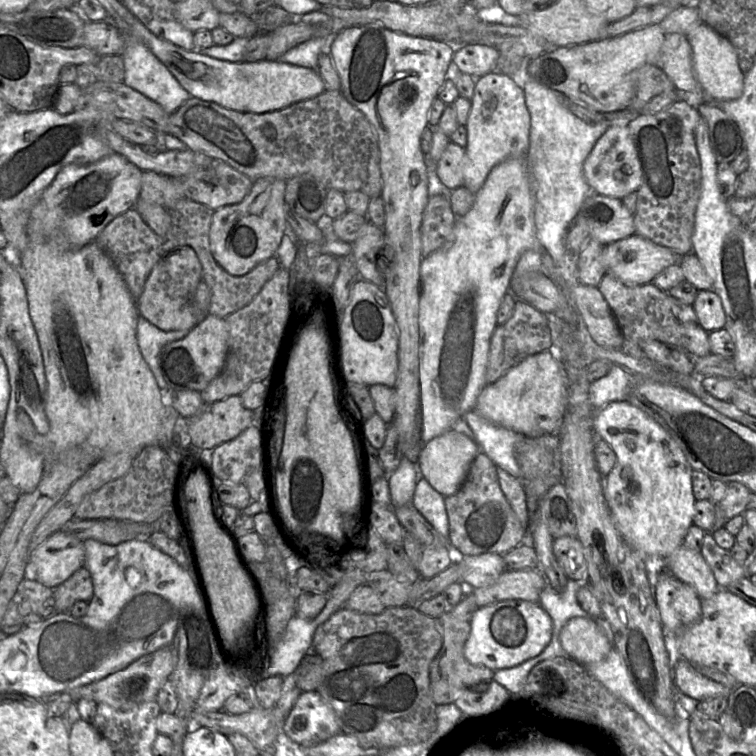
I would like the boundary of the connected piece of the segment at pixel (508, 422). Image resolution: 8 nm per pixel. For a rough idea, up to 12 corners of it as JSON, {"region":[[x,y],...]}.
{"region":[[558,354],[522,360],[474,410],[535,438],[558,434],[568,379]]}

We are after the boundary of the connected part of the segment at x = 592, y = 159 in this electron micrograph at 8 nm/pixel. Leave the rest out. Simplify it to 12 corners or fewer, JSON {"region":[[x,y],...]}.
{"region":[[609,125],[584,161],[593,194],[640,188],[627,125]]}

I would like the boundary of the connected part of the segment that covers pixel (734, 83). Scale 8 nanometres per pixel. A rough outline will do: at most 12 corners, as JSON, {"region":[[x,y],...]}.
{"region":[[702,21],[686,34],[707,103],[739,98],[729,40]]}

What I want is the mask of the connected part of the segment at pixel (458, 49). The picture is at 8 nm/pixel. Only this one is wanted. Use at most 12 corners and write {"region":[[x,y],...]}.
{"region":[[455,47],[453,69],[479,78],[496,69],[498,49]]}

